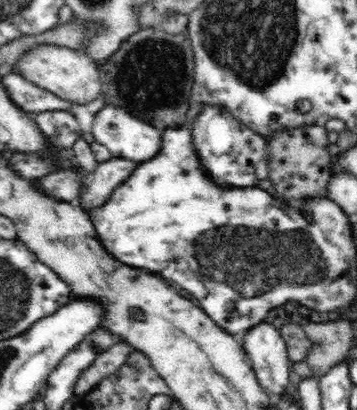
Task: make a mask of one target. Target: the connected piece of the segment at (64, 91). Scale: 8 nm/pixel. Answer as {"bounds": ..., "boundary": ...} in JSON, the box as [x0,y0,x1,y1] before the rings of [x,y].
{"bounds":[17,45,102,105],"boundary":[[[51,45],[32,48],[30,52],[26,52],[25,56],[22,56],[17,67],[17,73],[20,76],[26,77],[26,80],[33,81],[39,87],[44,87],[51,94],[70,103],[85,105],[94,100],[102,88],[97,64],[90,60],[85,53],[71,48]]]}

